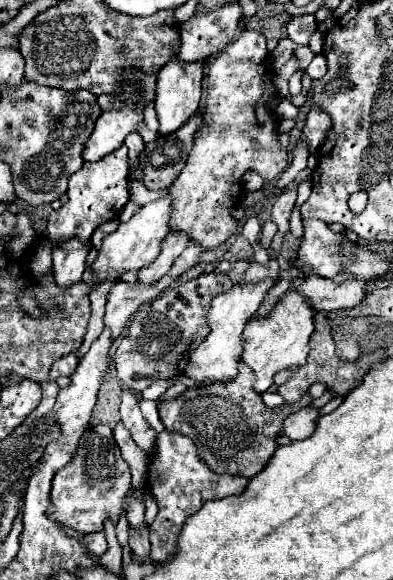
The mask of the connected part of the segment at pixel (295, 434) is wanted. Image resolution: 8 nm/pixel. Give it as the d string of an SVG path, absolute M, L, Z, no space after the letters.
M305 406L305 408L293 412L289 418L285 418L283 434L293 440L303 440L303 438L311 436L311 432L317 428L317 418L319 418L319 408Z

